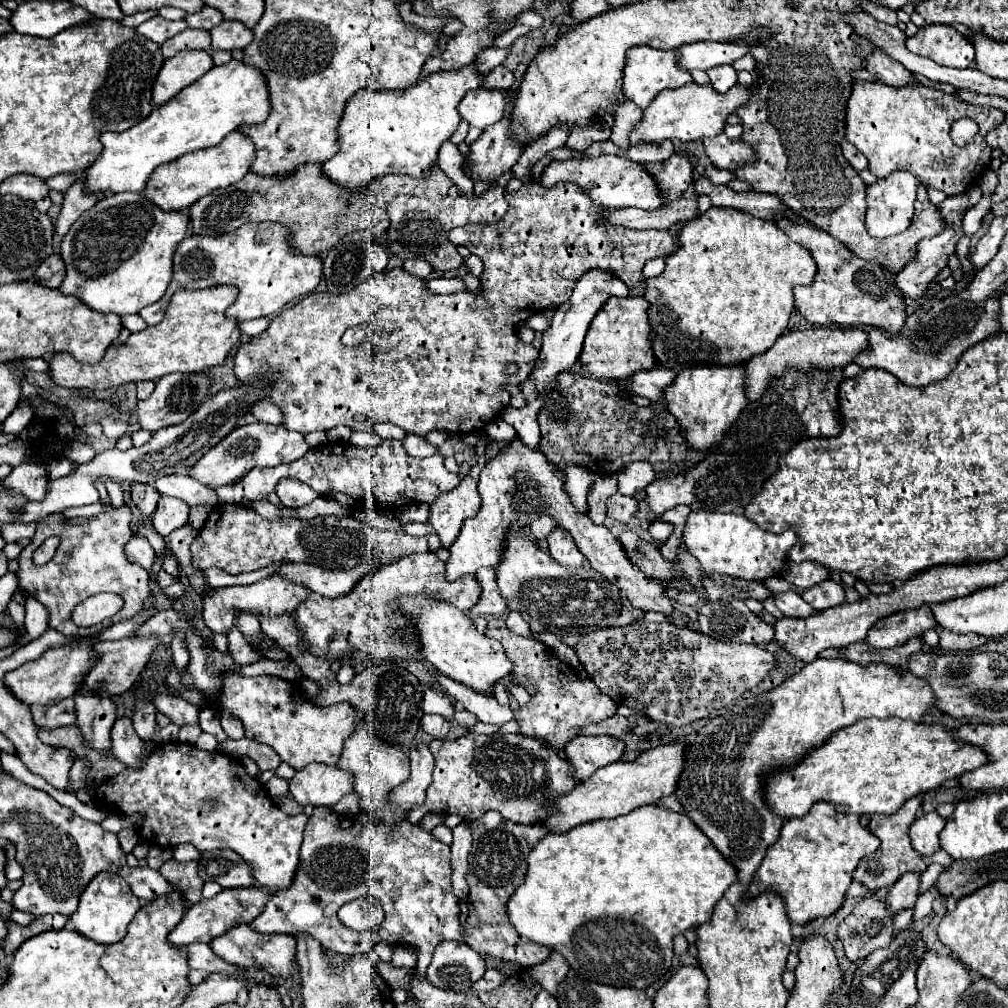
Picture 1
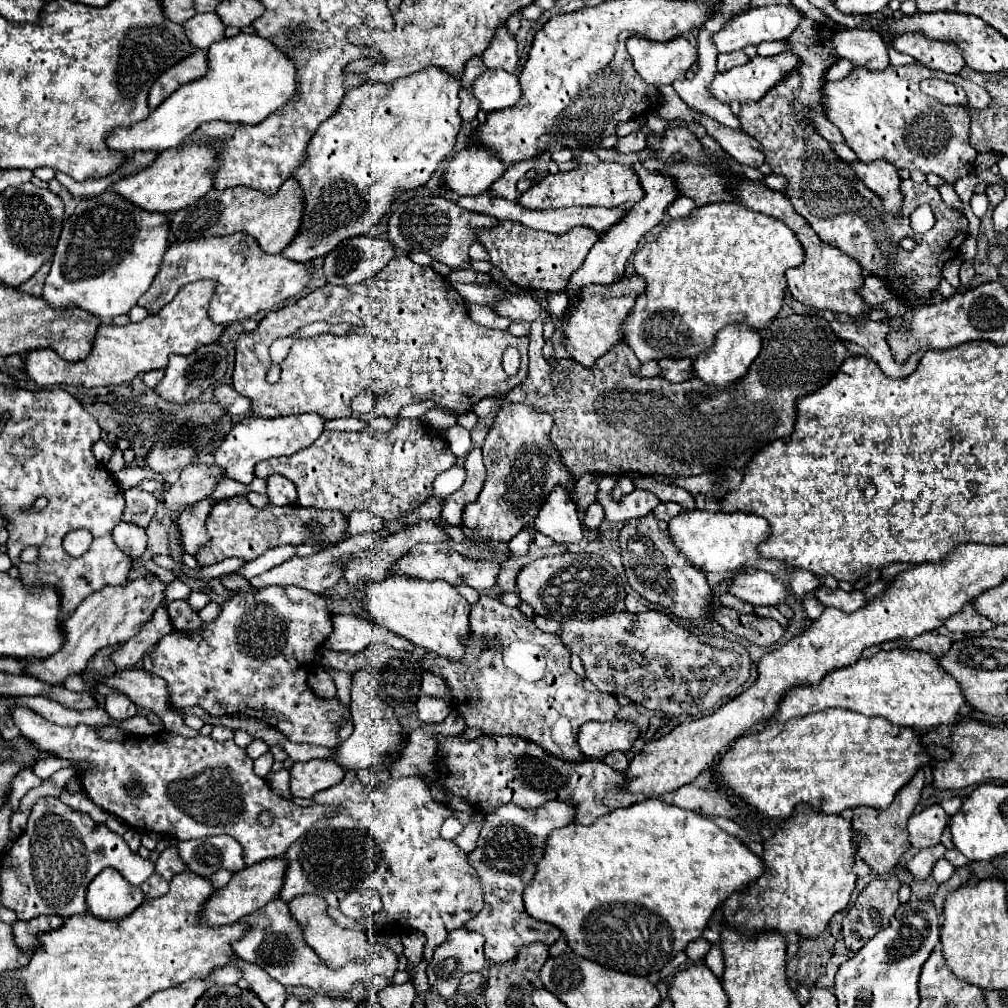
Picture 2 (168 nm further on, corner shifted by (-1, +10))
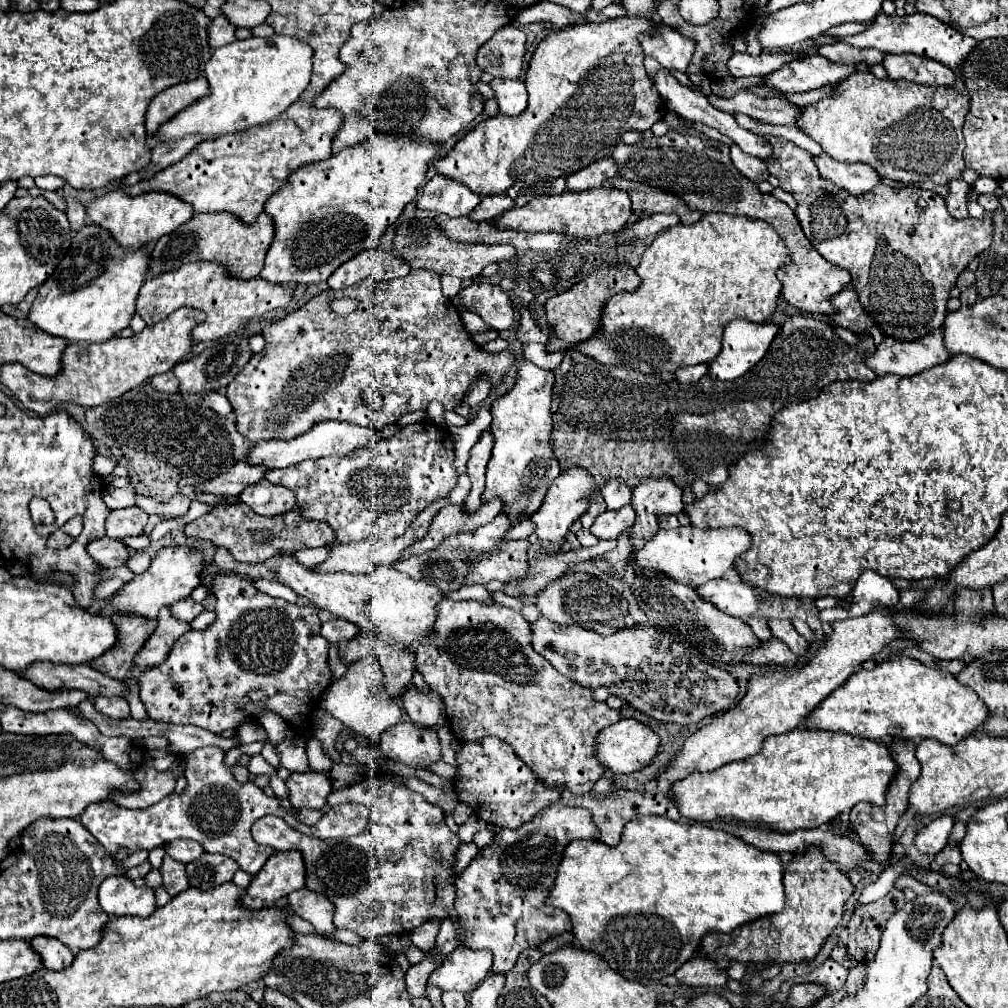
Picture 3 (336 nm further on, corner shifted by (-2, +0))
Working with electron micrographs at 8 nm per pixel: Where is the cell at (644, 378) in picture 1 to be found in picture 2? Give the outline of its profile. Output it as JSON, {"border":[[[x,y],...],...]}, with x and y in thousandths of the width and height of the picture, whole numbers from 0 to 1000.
{"border":[[[657,356],[655,360],[655,374],[663,376],[665,380],[677,380],[685,374],[685,362],[687,358],[677,356]]]}

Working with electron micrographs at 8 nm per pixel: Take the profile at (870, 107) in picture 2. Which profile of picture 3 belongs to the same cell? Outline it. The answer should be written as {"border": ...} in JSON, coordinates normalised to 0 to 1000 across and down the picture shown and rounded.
{"border":[[[848,70],[842,74],[842,78],[828,84],[820,96],[813,98],[809,104],[797,106],[791,126],[811,140],[822,156],[838,162],[860,162],[876,178],[880,176],[896,182],[926,180],[939,184],[943,178],[953,178],[953,170],[957,168],[957,140],[953,126],[957,122],[959,110],[961,98],[949,94],[943,86],[914,86],[900,80],[870,78],[864,70]]]}

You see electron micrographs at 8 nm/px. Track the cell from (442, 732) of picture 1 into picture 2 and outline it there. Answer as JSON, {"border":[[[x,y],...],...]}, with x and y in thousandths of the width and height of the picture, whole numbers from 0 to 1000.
{"border":[[[419,689],[419,691],[415,693],[413,705],[415,705],[415,711],[417,711],[421,717],[427,717],[427,719],[435,719],[435,717],[438,717],[438,715],[446,709],[444,697],[437,695],[437,693],[427,693],[427,691],[423,691],[423,689]]]}

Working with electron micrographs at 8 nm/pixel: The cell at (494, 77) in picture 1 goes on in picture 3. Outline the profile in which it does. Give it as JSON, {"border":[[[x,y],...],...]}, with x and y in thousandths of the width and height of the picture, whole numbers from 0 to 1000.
{"border":[[[501,25],[473,51],[473,64],[489,76],[511,78],[519,66],[521,33],[511,25]]]}

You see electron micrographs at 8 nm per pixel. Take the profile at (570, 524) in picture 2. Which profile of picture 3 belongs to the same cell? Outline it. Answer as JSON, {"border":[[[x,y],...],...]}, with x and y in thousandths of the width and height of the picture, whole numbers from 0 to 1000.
{"border":[[[566,463],[561,469],[557,469],[555,475],[551,475],[549,483],[543,487],[543,493],[535,507],[527,511],[527,517],[533,521],[533,531],[537,537],[549,537],[549,539],[559,539],[561,531],[564,527],[564,521],[572,517],[582,505],[584,505],[584,495],[590,489],[590,477],[586,471],[582,471],[580,465],[576,463]]]}

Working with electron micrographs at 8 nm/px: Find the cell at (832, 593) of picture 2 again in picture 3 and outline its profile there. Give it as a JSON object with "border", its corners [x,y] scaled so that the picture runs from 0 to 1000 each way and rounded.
{"border":[[[856,566],[850,578],[850,588],[846,588],[846,596],[842,600],[844,612],[854,612],[870,604],[882,604],[892,598],[890,582],[868,566]]]}

